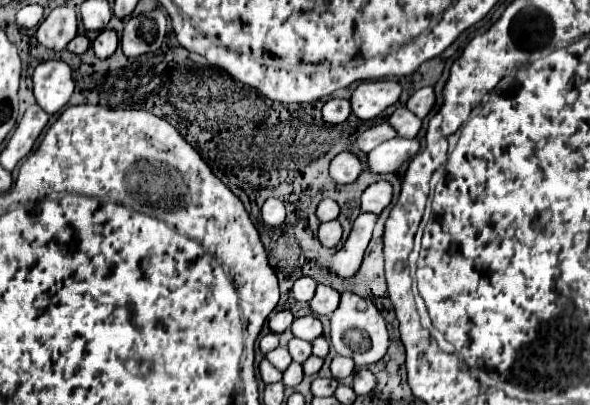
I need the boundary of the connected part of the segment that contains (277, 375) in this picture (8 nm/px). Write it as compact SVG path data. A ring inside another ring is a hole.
M263 358L261 360L261 364L259 364L259 374L261 374L261 380L265 382L265 384L269 384L269 382L279 382L281 380L281 372L277 372L269 362L267 362L267 358Z

